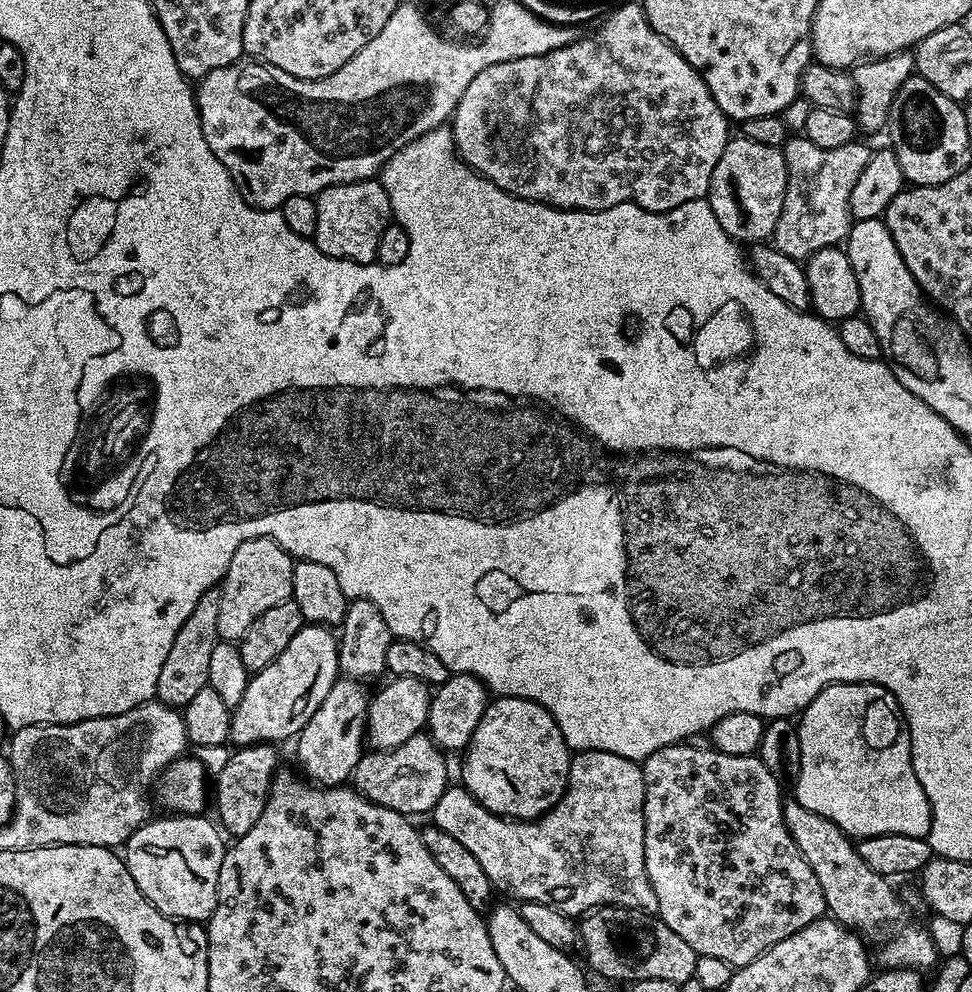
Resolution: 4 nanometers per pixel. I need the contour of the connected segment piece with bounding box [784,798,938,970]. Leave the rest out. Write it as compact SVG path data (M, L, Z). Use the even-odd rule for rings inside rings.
M795 798L785 799L784 821L802 858L810 862L810 870L814 870L814 875L818 877L818 886L822 886L824 895L824 907L831 919L845 928L851 928L873 945L880 944L880 953L877 956L875 953L874 960L880 963L881 969L932 970L937 967L938 953L927 927L919 928L914 921L908 920L908 908L896 897L895 890L888 885L891 883L870 870L866 862L862 862L856 844L843 830L834 826L830 818L822 818L822 814L806 810Z

